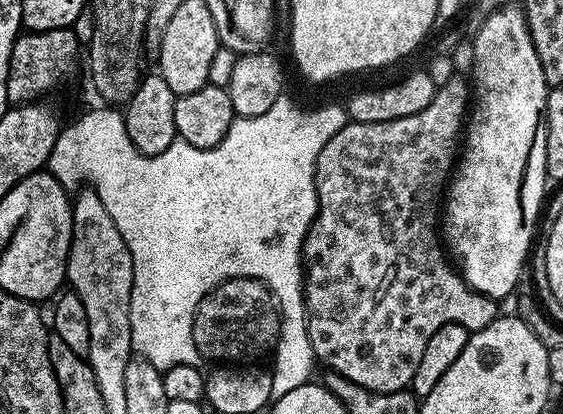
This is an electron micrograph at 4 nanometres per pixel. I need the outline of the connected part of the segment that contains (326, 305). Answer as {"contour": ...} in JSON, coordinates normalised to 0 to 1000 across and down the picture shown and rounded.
{"contour":[[[806,188],[799,198],[780,205],[771,237],[764,237],[764,256],[721,285],[700,285],[693,295],[663,300],[631,295],[613,300],[607,314],[600,314],[600,324],[593,324],[593,333],[586,333],[586,343],[579,343],[579,353],[572,353],[572,372],[565,372],[561,384],[561,522],[554,529],[554,543],[540,577],[540,727],[551,836],[563,872],[570,882],[577,879],[577,891],[599,899],[607,913],[659,947],[719,944],[732,925],[735,894],[742,894],[742,872],[757,848],[757,826],[764,826],[764,814],[783,787],[812,783],[837,807],[870,787],[870,778],[877,778],[885,761],[883,727],[858,715],[854,705],[844,705],[799,635],[785,597],[783,563],[778,558],[778,514],[785,502],[785,476],[790,471],[792,447],[813,386],[813,350],[821,338],[821,312],[835,271],[835,213],[829,200],[826,203],[817,196],[817,188]]]}

